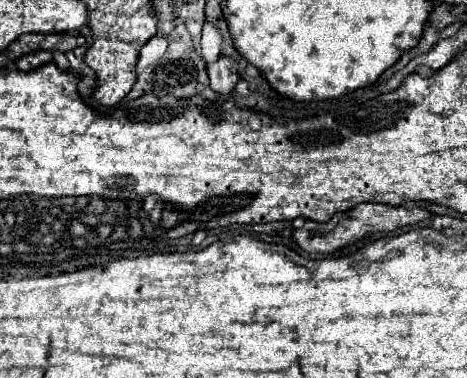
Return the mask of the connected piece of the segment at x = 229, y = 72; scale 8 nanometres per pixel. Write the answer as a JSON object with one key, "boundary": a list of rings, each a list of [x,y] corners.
{"boundary":[[[219,58],[215,64],[207,66],[207,74],[211,80],[211,88],[217,94],[231,94],[235,90],[235,84],[239,82],[237,64],[231,58]]]}

